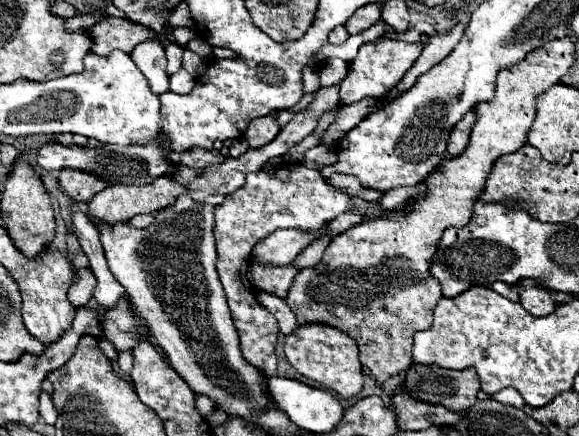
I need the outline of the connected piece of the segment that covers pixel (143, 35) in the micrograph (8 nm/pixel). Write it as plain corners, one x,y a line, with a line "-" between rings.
106,16
102,22
92,26
90,36
94,38
92,52
102,56
110,54
112,50
122,50
130,54
140,42
146,42
146,40
158,40
162,44
176,42
172,32
158,36
140,24
130,22
128,18
114,18
114,16

